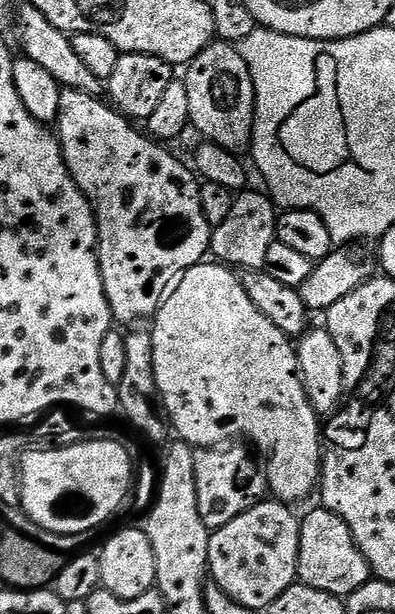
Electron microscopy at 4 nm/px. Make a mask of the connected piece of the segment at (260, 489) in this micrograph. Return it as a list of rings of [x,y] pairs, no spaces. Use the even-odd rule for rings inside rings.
[[[221,445],[196,451],[194,457],[194,485],[198,489],[198,513],[210,529],[230,525],[234,517],[246,513],[269,494],[268,476],[252,460],[253,452],[247,446]]]

